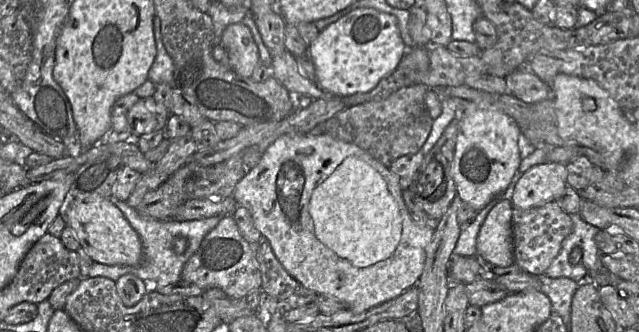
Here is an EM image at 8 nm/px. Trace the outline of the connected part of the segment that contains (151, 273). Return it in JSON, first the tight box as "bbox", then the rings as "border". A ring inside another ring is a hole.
{"bbox":[88,195,224,286],"border":[[[111,195],[109,200],[114,203],[124,214],[130,225],[138,233],[142,242],[142,260],[135,266],[105,265],[94,262],[90,268],[88,277],[105,277],[116,282],[124,274],[134,274],[146,283],[154,286],[167,286],[182,280],[182,270],[189,258],[196,252],[204,237],[214,229],[224,215],[216,215],[209,218],[174,221],[156,220],[142,217],[135,208],[130,207],[126,201],[122,201]],[[177,236],[183,236],[188,240],[187,249],[182,254],[176,254],[172,249],[172,241]]]}

